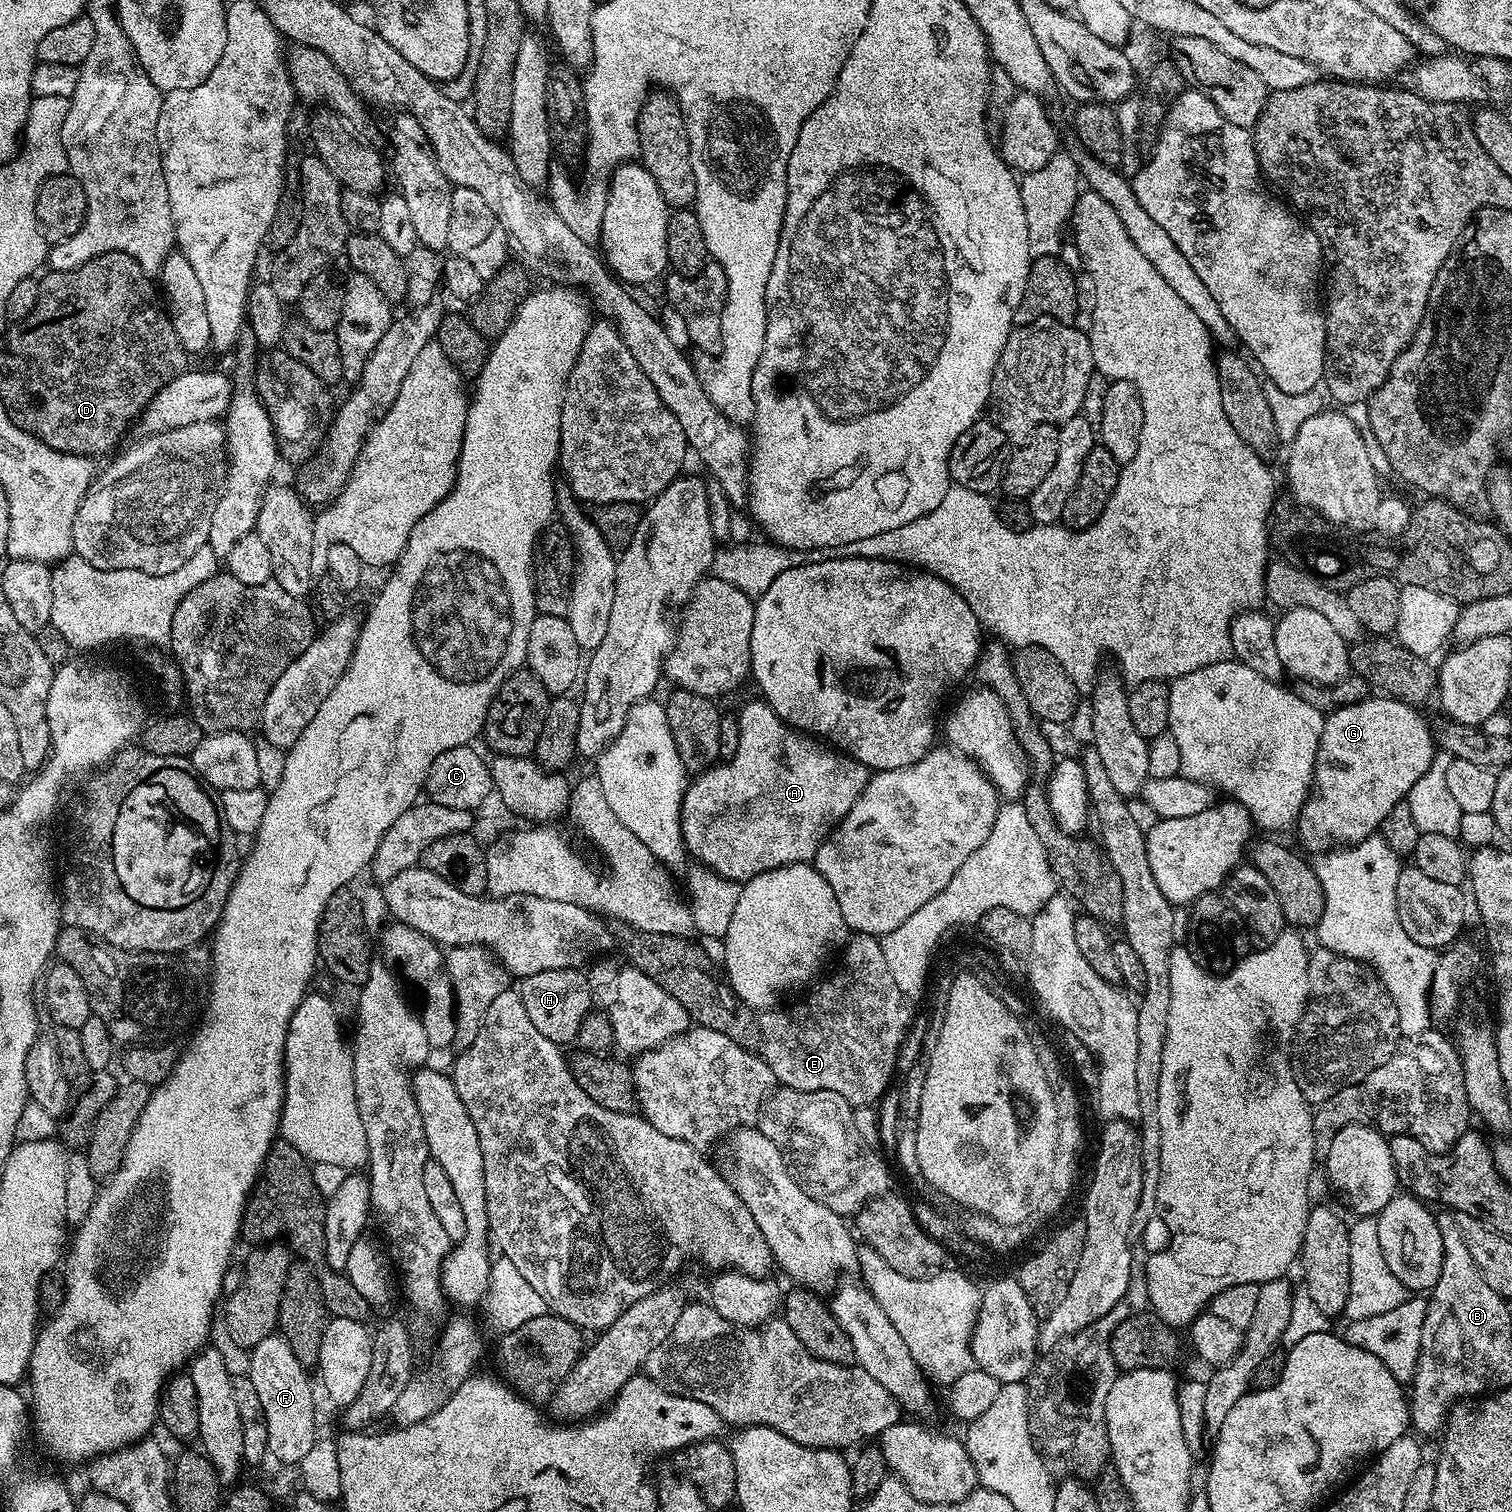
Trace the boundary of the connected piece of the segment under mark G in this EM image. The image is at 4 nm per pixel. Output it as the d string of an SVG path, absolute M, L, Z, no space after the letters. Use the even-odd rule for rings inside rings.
M1385 694L1369 695L1354 706L1342 706L1327 713L1322 726L1322 738L1316 755L1314 787L1300 812L1298 829L1303 838L1314 843L1318 852L1331 846L1357 844L1377 835L1390 810L1405 803L1408 792L1422 774L1431 769L1438 745L1433 729L1420 717L1421 709L1395 700Z

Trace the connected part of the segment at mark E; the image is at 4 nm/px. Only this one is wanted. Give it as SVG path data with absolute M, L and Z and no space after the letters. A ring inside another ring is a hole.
M862 932L849 935L839 960L840 969L829 980L821 979L801 1004L796 1004L793 1008L777 1006L759 1013L759 1051L770 1066L772 1079L777 1085L803 1092L830 1090L834 1094L842 1094L842 1098L846 1098L853 1106L872 1106L892 1080L896 1055L908 1032L908 1019L912 1012L908 1009L906 994L900 984L894 982L890 966L886 966L886 954L882 954L882 946L877 937Z

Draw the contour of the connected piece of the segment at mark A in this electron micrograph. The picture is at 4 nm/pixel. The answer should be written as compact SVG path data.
M755 698L745 706L741 712L738 712L740 721L740 737L738 738L738 750L727 757L723 762L717 762L710 768L704 769L695 777L696 780L687 785L684 789L684 797L680 803L680 825L682 826L682 838L684 847L689 857L695 858L701 865L710 872L715 872L724 879L743 882L762 874L766 870L774 870L778 866L790 866L791 864L806 864L815 861L820 844L827 838L832 829L840 823L842 817L848 813L850 806L858 802L862 790L868 784L870 770L862 762L855 760L853 756L847 755L819 739L813 738L798 728L793 728L787 724L775 710L767 704L762 698Z

